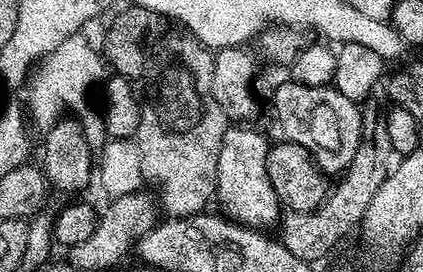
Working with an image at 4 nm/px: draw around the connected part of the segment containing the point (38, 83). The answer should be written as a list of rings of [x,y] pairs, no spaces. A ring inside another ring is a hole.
[[[76,32],[67,38],[57,48],[46,55],[30,71],[26,79],[27,100],[25,99],[26,109],[29,111],[29,118],[32,122],[42,128],[50,128],[58,122],[69,110],[83,110],[87,106],[87,89],[91,82],[99,78],[100,55],[83,38],[82,33]]]

